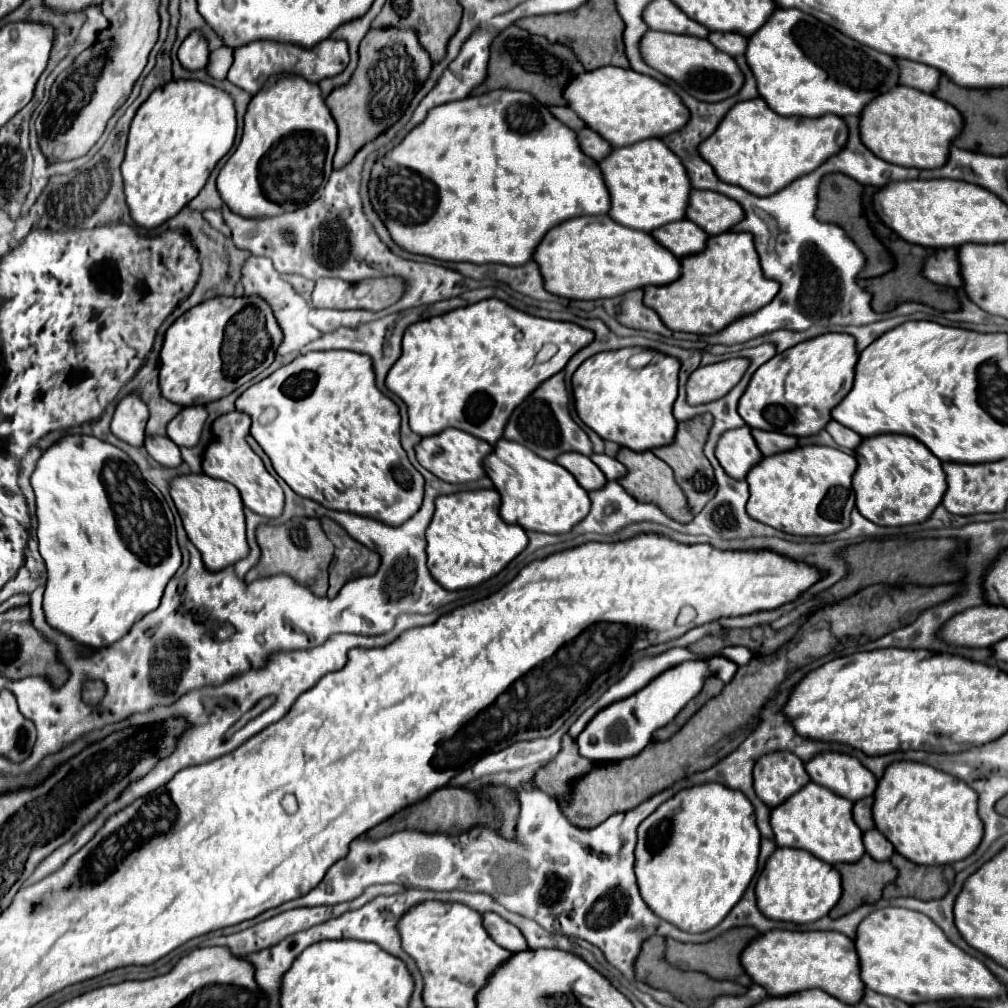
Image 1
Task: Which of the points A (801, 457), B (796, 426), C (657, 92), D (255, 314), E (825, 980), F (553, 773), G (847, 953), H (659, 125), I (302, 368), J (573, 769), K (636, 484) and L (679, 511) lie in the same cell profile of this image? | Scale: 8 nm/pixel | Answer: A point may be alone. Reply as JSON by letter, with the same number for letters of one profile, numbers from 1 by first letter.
{"A":1,"B":2,"C":3,"D":4,"E":5,"F":6,"G":5,"H":3,"I":7,"J":6,"K":8,"L":8}

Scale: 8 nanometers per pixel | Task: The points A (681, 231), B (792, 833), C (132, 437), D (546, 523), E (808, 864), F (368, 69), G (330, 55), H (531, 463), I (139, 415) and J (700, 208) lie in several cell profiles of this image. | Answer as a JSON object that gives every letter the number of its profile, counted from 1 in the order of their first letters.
{"A":1,"B":2,"C":3,"D":4,"E":5,"F":6,"G":7,"H":4,"I":3,"J":8}

